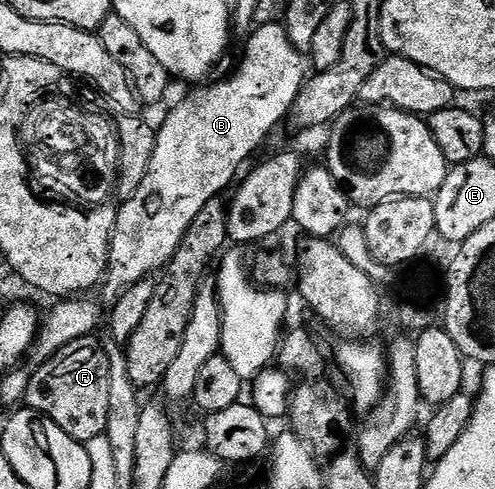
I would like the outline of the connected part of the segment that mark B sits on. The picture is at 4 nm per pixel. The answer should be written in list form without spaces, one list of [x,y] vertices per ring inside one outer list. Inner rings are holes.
[[[282,22],[260,23],[246,39],[243,60],[228,79],[196,86],[199,88],[192,95],[185,96],[164,117],[163,124],[158,124],[149,170],[141,185],[137,185],[137,193],[122,200],[115,212],[107,274],[101,287],[108,297],[117,296],[137,281],[154,276],[154,271],[155,274],[162,272],[173,253],[177,253],[193,217],[197,217],[205,205],[216,202],[219,194],[236,182],[237,176],[244,170],[243,162],[270,137],[271,130],[282,119],[288,118],[292,104],[309,78],[309,63],[304,52],[296,50],[289,41],[289,33]]]

